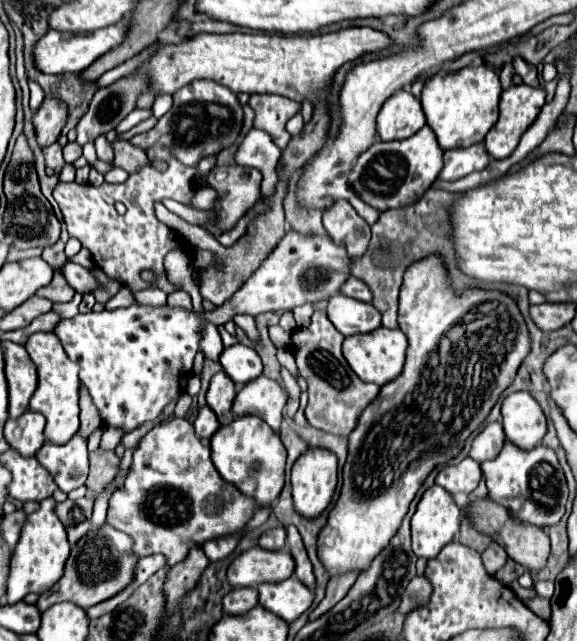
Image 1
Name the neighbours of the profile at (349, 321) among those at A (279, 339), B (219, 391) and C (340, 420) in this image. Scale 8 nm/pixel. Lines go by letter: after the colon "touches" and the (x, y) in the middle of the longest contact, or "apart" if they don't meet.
A: apart
B: apart
C: touches (332, 323)

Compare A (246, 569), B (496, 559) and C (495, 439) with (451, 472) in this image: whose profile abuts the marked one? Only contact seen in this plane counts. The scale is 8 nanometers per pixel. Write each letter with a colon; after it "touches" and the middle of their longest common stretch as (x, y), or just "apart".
A: apart
B: apart
C: touches (474, 460)

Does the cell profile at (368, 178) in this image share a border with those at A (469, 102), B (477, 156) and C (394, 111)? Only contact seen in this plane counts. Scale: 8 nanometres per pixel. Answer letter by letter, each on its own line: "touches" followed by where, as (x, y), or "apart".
A: touches (435, 137)
B: touches (442, 165)
C: touches (400, 139)

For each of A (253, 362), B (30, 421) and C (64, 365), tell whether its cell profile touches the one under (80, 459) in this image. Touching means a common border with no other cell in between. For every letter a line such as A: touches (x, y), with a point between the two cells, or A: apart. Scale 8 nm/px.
A: apart
B: touches (40, 447)
C: touches (64, 443)

